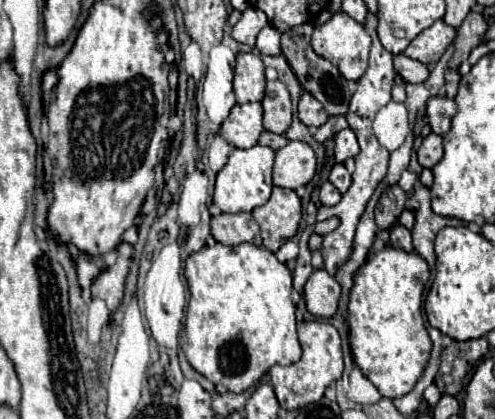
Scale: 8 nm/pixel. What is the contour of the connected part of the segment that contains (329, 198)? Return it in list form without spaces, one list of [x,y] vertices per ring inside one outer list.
[[[324,183],[320,189],[320,203],[322,205],[336,205],[342,199],[342,195],[336,191],[332,183]]]

